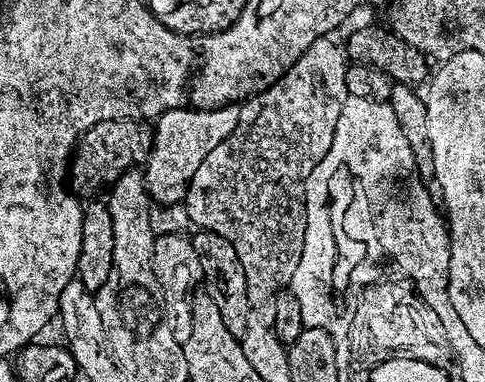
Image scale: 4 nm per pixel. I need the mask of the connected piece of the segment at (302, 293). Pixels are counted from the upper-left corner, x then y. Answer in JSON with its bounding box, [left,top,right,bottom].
[293,98,451,324]

